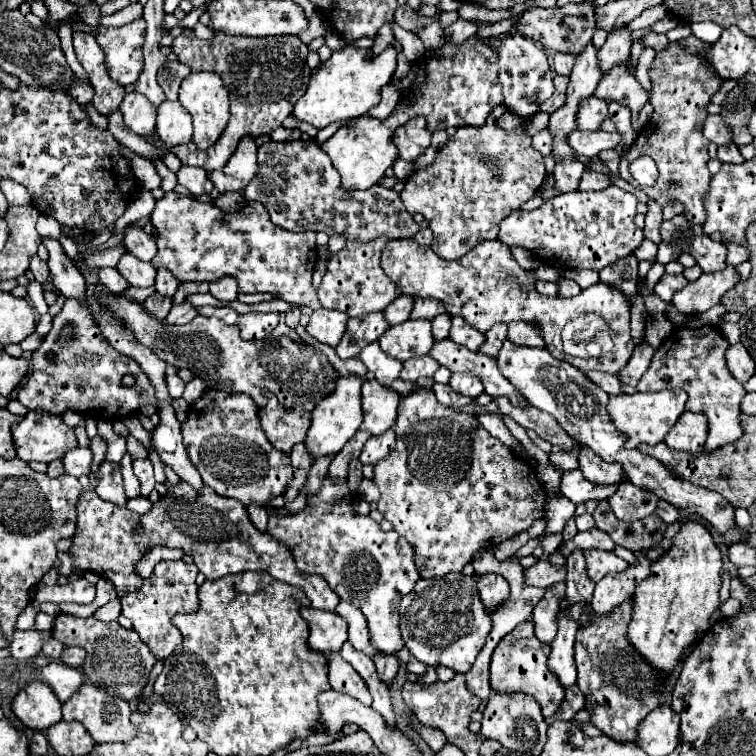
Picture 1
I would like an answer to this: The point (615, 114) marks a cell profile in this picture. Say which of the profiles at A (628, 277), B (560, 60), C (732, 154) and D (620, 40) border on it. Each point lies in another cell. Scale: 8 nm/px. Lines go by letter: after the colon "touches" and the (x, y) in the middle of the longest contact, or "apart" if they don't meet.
A: apart
B: apart
C: apart
D: apart

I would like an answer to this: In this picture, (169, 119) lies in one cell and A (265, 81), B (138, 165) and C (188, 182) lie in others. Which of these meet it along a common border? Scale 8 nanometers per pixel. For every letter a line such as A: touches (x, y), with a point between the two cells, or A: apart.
A: touches (177, 145)
B: apart
C: apart

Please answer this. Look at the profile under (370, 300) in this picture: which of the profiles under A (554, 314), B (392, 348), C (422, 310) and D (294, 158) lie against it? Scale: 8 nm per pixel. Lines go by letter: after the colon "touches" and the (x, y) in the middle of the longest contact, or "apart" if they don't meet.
A: touches (385, 272)
B: apart
C: apart
D: touches (368, 241)

